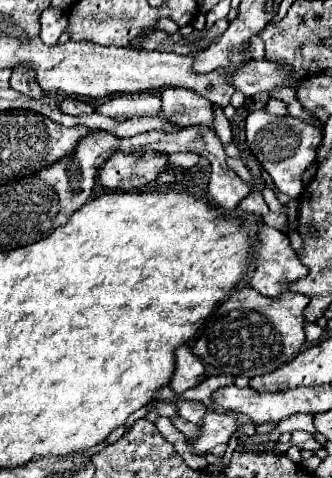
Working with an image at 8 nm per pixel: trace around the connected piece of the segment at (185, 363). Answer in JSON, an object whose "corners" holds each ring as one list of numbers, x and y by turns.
{"corners":[[178,346,174,354,174,374,168,386,176,394,182,394,184,390,196,386,200,376,204,376,204,366,200,358,196,358,188,346]]}

